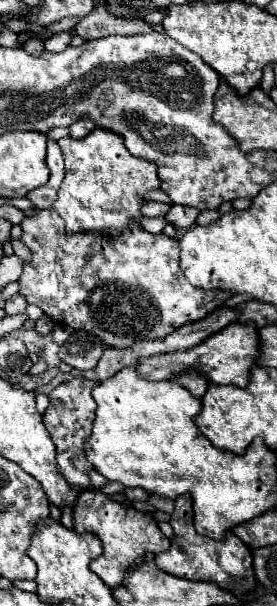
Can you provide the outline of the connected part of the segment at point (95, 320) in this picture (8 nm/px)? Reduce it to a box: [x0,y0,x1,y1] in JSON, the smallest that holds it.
[20,209,234,349]

